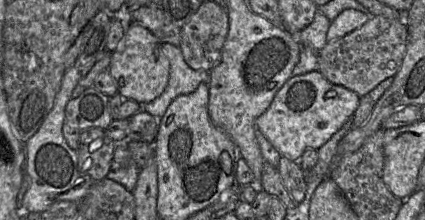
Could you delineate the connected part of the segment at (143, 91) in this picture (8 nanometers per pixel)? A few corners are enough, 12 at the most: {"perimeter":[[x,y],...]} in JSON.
{"perimeter":[[131,22],[111,54],[118,93],[147,104],[165,90],[161,42]]}

